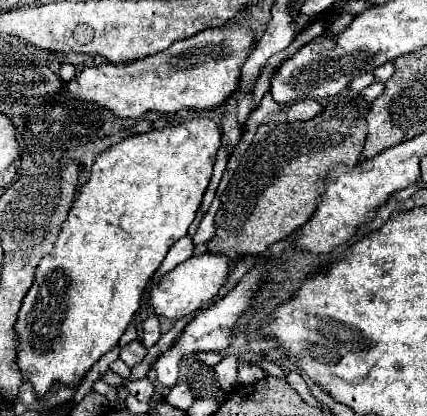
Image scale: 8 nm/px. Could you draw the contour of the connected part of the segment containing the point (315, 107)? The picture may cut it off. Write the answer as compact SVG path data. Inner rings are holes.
M299 100L287 108L287 120L289 122L311 120L319 112L321 112L321 104L317 100Z

